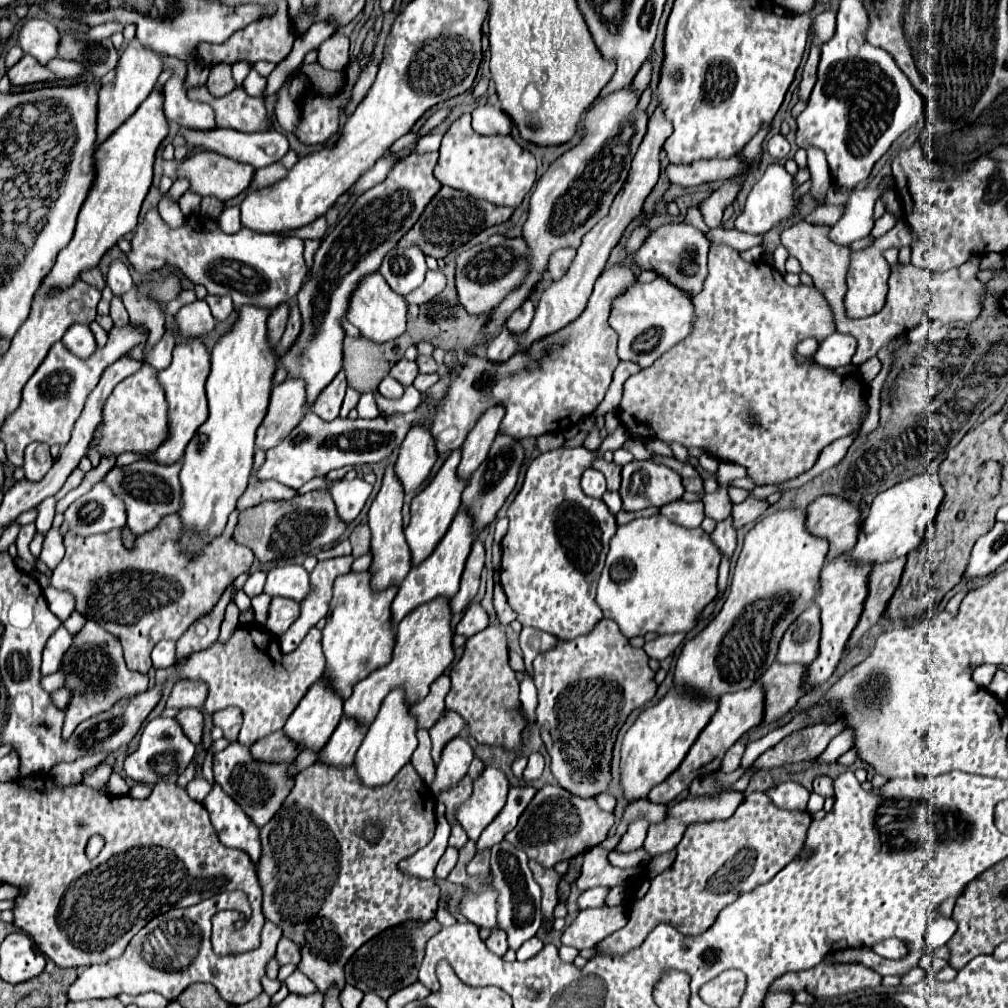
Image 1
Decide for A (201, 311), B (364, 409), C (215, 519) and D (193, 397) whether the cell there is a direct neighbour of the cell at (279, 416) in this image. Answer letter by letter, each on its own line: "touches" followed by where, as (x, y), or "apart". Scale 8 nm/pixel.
A: apart
B: apart
C: touches (263, 418)
D: apart

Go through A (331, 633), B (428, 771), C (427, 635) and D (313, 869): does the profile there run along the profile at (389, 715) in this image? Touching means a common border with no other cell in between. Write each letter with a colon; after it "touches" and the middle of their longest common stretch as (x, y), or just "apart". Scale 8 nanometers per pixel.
A: apart
B: touches (417, 744)
C: touches (384, 698)
D: touches (381, 784)

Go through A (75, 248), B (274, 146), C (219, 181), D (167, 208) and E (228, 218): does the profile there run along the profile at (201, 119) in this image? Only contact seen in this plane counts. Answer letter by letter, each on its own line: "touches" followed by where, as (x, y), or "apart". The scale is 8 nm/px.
A: touches (163, 103)
B: touches (198, 131)
C: apart
D: apart
E: apart

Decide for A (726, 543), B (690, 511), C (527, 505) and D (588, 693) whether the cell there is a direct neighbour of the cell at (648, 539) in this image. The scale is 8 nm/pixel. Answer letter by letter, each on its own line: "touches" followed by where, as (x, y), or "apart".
A: touches (714, 545)
B: touches (677, 524)
C: touches (600, 574)
D: touches (618, 627)

